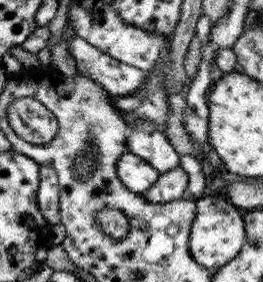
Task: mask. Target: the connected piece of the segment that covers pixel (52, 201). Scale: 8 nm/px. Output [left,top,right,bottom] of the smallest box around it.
[37,167,61,223]

